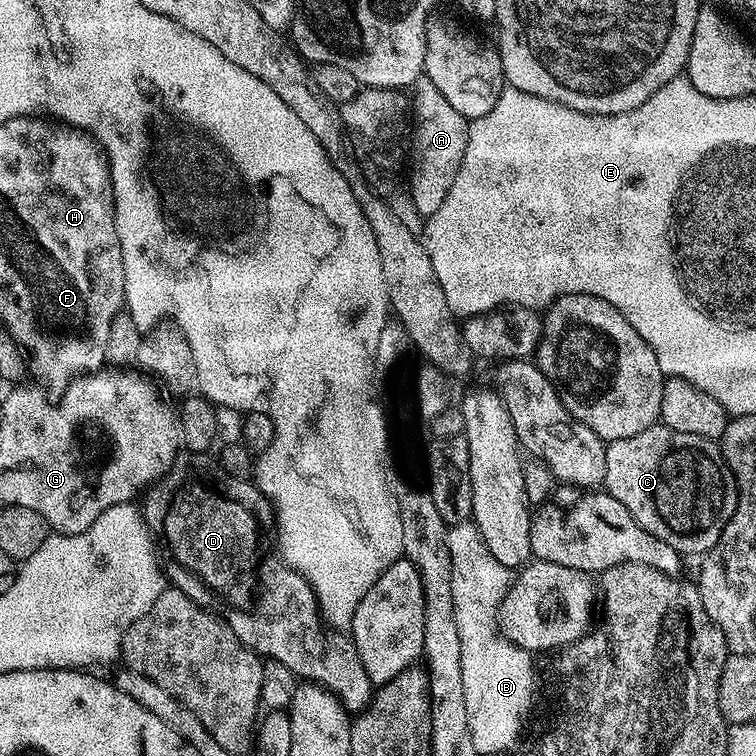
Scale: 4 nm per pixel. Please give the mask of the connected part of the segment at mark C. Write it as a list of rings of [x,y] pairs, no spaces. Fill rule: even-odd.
[[[663,422],[650,425],[642,430],[642,434],[634,434],[634,438],[618,438],[607,445],[603,487],[630,510],[630,514],[646,531],[685,557],[699,557],[716,545],[740,497],[736,493],[734,474],[728,469],[717,441],[707,440],[698,434],[675,432]]]

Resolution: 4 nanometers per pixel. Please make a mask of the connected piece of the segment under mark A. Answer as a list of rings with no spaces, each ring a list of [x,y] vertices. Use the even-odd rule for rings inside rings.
[[[421,75],[416,79],[414,91],[411,93],[410,104],[414,109],[414,132],[416,128],[416,137],[410,140],[410,172],[412,168],[412,177],[407,177],[406,184],[410,189],[410,195],[414,206],[424,217],[434,214],[442,202],[446,202],[446,194],[462,166],[462,158],[466,154],[468,145],[468,129],[470,121],[450,102],[446,102],[446,97],[430,82],[430,78]]]

